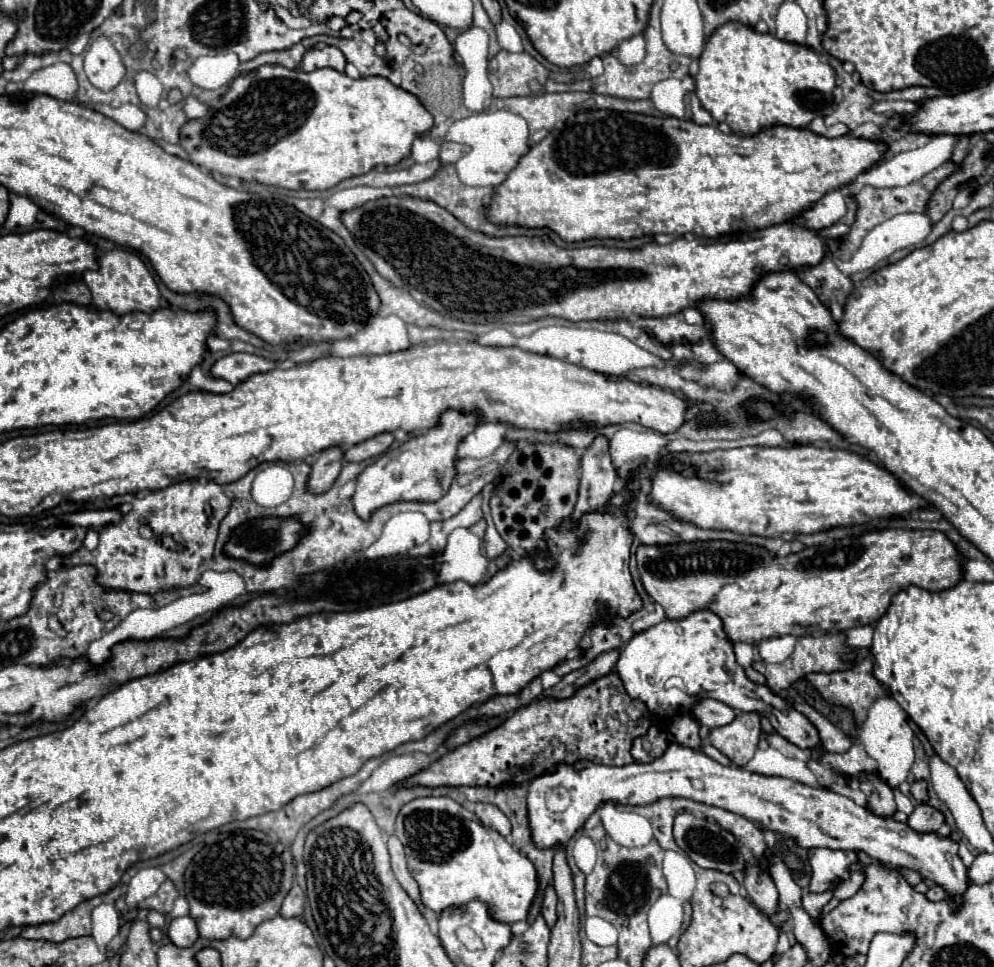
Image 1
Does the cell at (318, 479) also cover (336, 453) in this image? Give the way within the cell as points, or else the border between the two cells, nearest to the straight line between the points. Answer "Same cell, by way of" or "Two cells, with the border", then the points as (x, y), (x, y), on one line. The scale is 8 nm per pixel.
Same cell, by way of (319, 465)

